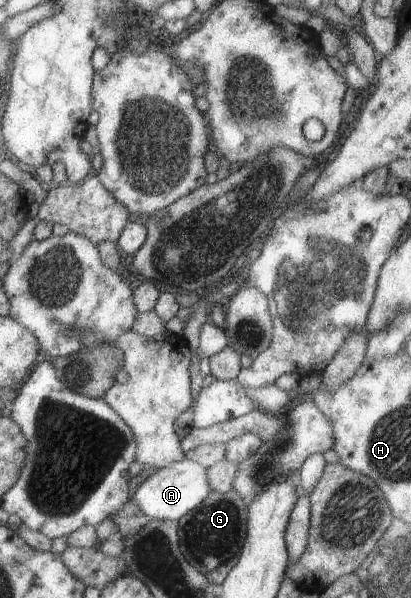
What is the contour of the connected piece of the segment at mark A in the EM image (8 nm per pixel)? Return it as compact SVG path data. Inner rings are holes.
M182 458L171 466L155 470L143 480L132 495L137 508L150 519L178 520L185 512L195 508L211 492L207 482L207 470L198 462Z

